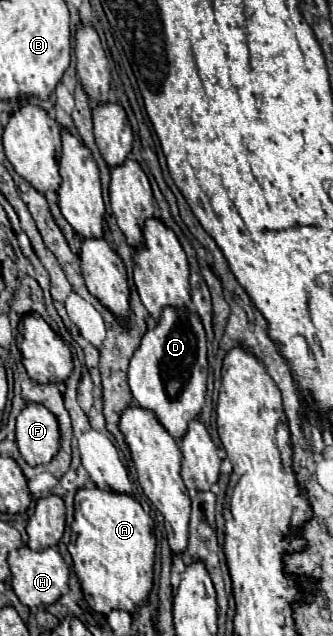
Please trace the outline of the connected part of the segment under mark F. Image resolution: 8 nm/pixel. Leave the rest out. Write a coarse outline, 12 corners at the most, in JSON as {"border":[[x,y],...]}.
{"border":[[28,402],[16,418],[16,442],[30,466],[60,450],[56,416]]}

